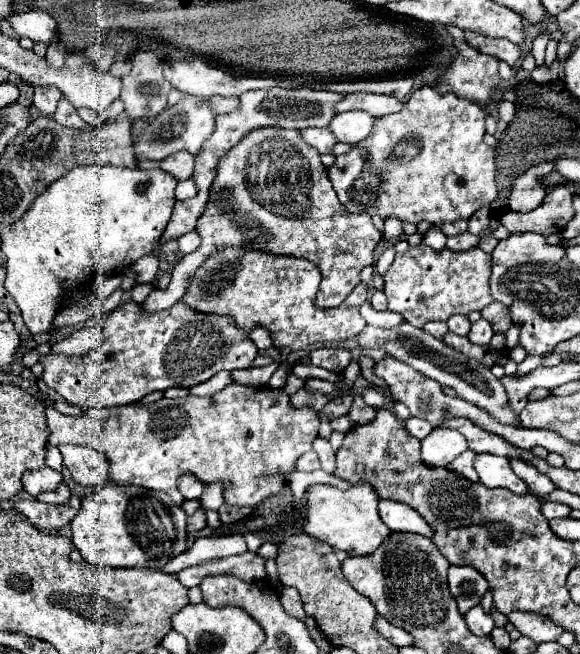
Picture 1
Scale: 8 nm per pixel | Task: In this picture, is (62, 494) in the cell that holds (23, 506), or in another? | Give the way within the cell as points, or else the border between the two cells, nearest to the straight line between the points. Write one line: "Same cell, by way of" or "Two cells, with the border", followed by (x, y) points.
Two cells, with the border (38, 499), (40, 501), (46, 502), (47, 504), (59, 505), (67, 503), (71, 499), (71, 496), (73, 495)

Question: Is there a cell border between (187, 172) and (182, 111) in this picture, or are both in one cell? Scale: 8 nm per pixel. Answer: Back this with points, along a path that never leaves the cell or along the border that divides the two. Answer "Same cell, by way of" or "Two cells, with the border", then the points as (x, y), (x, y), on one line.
Two cells, with the border (136, 158), (163, 159), (181, 150), (188, 150), (194, 157)

